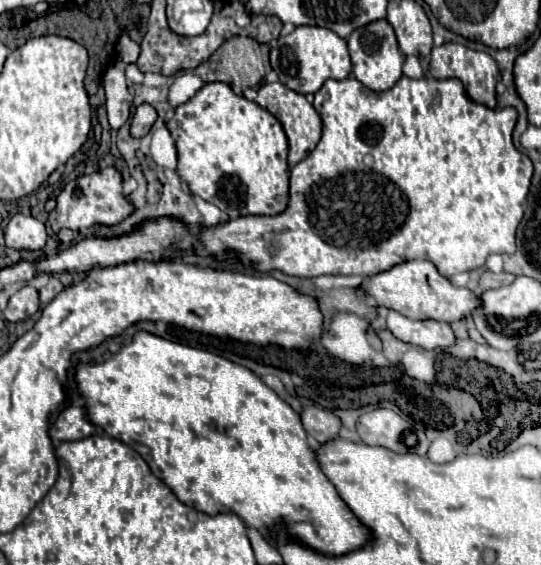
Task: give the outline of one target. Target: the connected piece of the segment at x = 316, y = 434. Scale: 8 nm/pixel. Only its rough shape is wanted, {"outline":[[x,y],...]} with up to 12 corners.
{"outline":[[306,406],[300,418],[310,440],[336,440],[342,422],[332,412]]}

